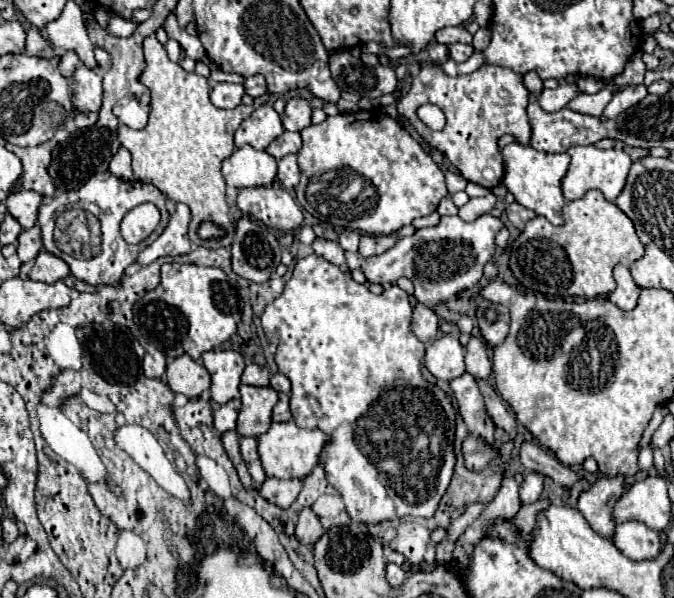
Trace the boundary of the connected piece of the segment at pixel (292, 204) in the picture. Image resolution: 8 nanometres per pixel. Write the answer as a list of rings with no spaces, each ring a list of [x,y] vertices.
[[[278,185],[242,187],[236,191],[234,205],[242,215],[280,231],[294,231],[304,223],[304,215],[292,195]]]

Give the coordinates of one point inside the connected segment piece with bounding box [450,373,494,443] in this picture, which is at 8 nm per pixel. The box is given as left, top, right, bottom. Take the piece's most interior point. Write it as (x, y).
(470, 402)

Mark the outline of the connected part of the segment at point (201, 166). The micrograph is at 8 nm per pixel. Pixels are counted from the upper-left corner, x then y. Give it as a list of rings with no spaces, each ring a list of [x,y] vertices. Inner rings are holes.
[[[166,59],[166,63],[162,63],[156,69],[150,69],[148,73],[144,73],[144,81],[142,81],[150,93],[152,93],[152,103],[150,103],[150,119],[148,125],[140,131],[134,131],[120,125],[117,130],[117,137],[120,143],[132,153],[132,169],[134,169],[134,177],[142,183],[152,183],[154,187],[158,187],[168,199],[176,201],[176,203],[184,203],[190,207],[192,211],[192,221],[190,221],[190,229],[188,229],[188,237],[192,243],[200,245],[200,247],[208,247],[208,249],[218,249],[218,247],[230,247],[232,237],[234,237],[234,225],[228,219],[228,203],[226,203],[226,183],[220,171],[220,163],[232,155],[234,151],[234,139],[232,135],[236,133],[236,127],[240,127],[240,123],[244,119],[248,119],[248,115],[254,111],[254,107],[246,107],[246,105],[238,105],[232,111],[226,109],[218,109],[210,103],[210,81],[202,75],[196,73],[188,73],[184,71],[178,63]],[[202,223],[208,223],[208,239],[202,239],[198,235],[198,229]]]

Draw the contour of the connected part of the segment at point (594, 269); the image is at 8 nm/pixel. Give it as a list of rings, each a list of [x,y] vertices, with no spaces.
[[[588,191],[582,199],[570,201],[564,207],[564,225],[552,227],[546,217],[534,217],[526,223],[526,229],[522,235],[514,241],[512,253],[510,253],[510,269],[516,275],[516,279],[534,291],[540,291],[544,295],[578,295],[578,297],[606,297],[616,289],[616,281],[612,277],[614,267],[620,261],[634,263],[636,259],[644,257],[644,245],[640,243],[632,219],[616,207],[616,203],[610,203],[600,195],[600,191]]]

